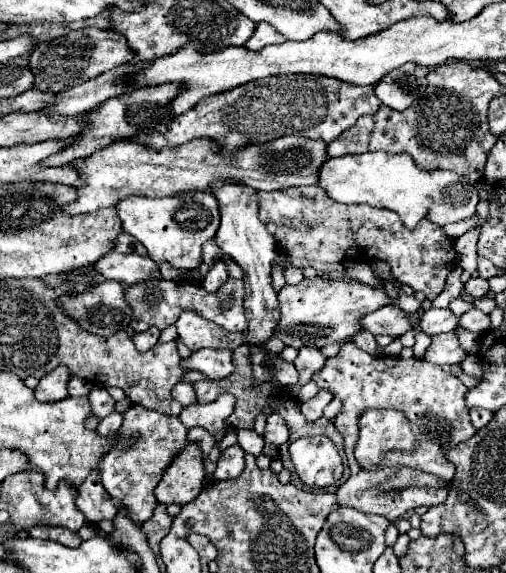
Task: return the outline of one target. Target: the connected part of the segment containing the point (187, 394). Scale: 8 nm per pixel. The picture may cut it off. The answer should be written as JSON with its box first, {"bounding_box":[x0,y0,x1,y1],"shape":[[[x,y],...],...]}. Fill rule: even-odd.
{"bounding_box":[171,382,195,406],"shape":[[[185,382],[175,384],[175,386],[173,386],[173,390],[171,390],[171,396],[173,396],[173,400],[177,400],[177,402],[179,402],[179,404],[183,404],[183,406],[189,406],[189,404],[193,404],[193,402],[195,402],[193,386],[191,386],[191,384],[185,384]]]}

